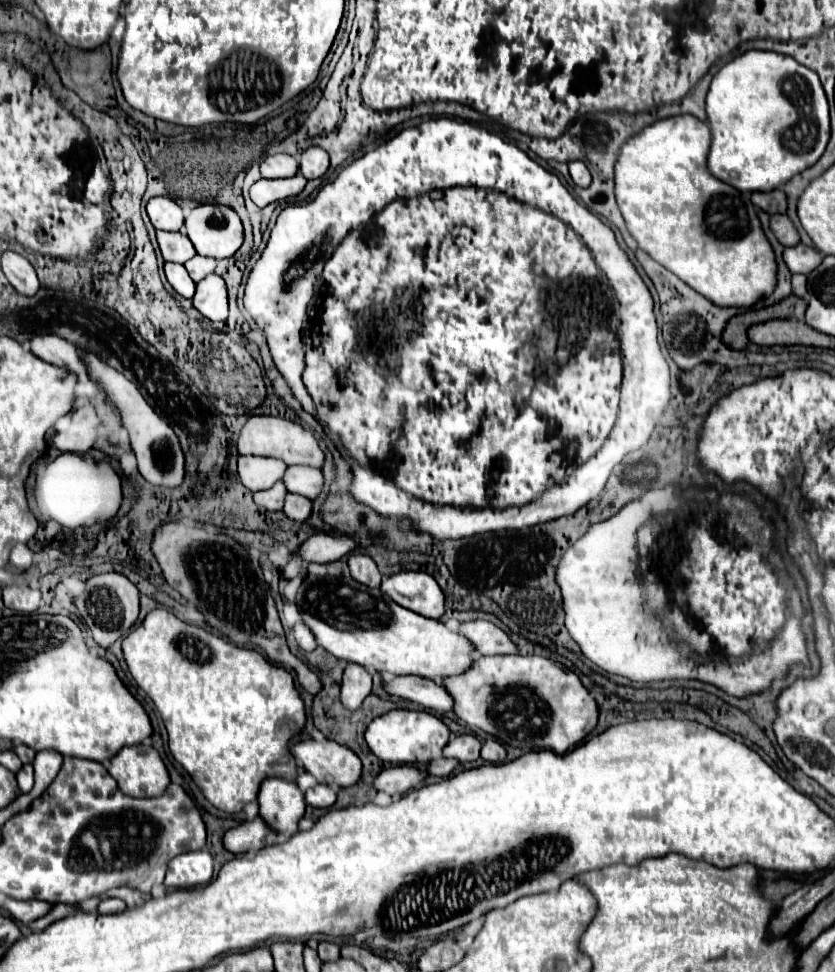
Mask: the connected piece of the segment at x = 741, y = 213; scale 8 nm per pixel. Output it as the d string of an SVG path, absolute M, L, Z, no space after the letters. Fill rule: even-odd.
M680 114L680 116L672 116L672 118L664 118L664 120L654 122L652 126L648 126L646 130L642 130L634 138L630 138L626 142L626 146L622 146L622 154L618 156L618 162L616 162L616 200L618 200L618 206L622 210L622 216L626 220L626 226L630 230L630 234L636 238L638 246L642 250L646 250L656 262L660 262L664 268L670 268L692 290L696 290L698 294L702 294L704 298L708 298L716 306L748 308L748 306L756 304L760 298L770 296L774 292L774 288L776 288L776 272L778 272L776 256L774 256L774 250L772 250L766 234L762 232L762 224L760 224L760 220L756 216L756 210L754 210L754 204L750 202L750 198L744 200L740 190L732 188L730 184L726 184L726 182L722 182L722 180L718 180L716 176L710 174L710 170L706 166L708 150L710 150L710 128L708 128L706 122L700 122L696 116Z

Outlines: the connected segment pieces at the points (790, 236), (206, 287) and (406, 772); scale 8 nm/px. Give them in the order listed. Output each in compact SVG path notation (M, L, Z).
M774 214L770 218L770 228L784 246L794 246L800 242L800 234L786 214Z
M210 274L196 284L194 308L212 322L224 322L228 318L228 290L226 282L218 274Z
M390 766L386 770L382 770L382 774L376 776L374 786L376 790L382 790L390 796L394 794L406 794L408 790L416 788L416 784L420 784L422 780L426 780L430 774L422 772L416 766Z

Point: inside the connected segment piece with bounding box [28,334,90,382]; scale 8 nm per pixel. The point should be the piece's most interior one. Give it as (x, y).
(50, 348)

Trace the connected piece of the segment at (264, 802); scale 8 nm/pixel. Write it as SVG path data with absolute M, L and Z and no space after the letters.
M268 778L258 792L260 818L274 828L276 834L290 838L298 832L298 820L304 816L304 794L294 782L282 778Z

